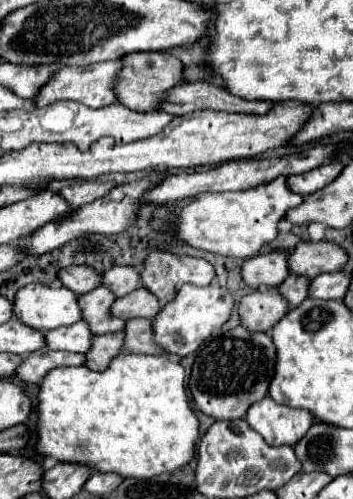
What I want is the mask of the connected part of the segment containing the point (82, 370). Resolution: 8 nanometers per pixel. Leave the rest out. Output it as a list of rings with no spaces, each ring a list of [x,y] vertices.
[[[122,352],[104,372],[94,372],[86,366],[50,370],[40,382],[36,432],[36,456],[86,464],[98,472],[114,472],[122,478],[152,478],[188,464],[198,440],[198,418],[190,410],[184,390],[184,368],[178,362],[172,362],[166,354],[144,356]]]

